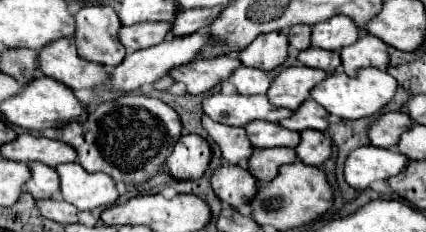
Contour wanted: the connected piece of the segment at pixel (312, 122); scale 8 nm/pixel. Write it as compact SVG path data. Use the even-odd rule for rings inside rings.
M308 99L304 105L300 105L294 111L292 117L280 121L280 125L284 125L286 129L294 129L294 131L306 131L306 129L326 131L330 121L328 121L326 109L322 109L322 105L318 105L314 99Z

